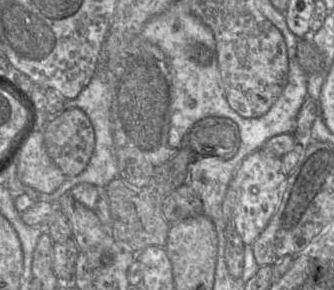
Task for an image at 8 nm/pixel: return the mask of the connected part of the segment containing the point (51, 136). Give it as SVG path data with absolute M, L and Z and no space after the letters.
M72 108L61 111L47 123L43 135L50 158L66 178L74 177L86 168L95 148L95 132L91 120L83 110Z

